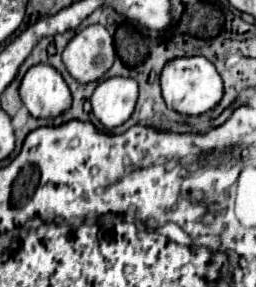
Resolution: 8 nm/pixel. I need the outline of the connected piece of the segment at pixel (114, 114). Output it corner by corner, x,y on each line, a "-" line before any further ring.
114,76
98,82
92,94
92,112
106,128
114,128
130,118
136,98
138,82
134,78

